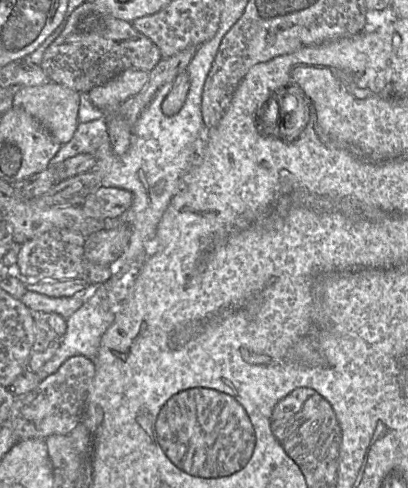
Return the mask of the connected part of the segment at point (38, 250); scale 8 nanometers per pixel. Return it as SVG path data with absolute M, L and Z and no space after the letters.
M49 232L21 244L16 265L25 285L38 283L40 280L59 281L76 278L83 279L90 285L99 285L108 281L112 276L109 265L95 264L85 258L84 246L57 240Z

